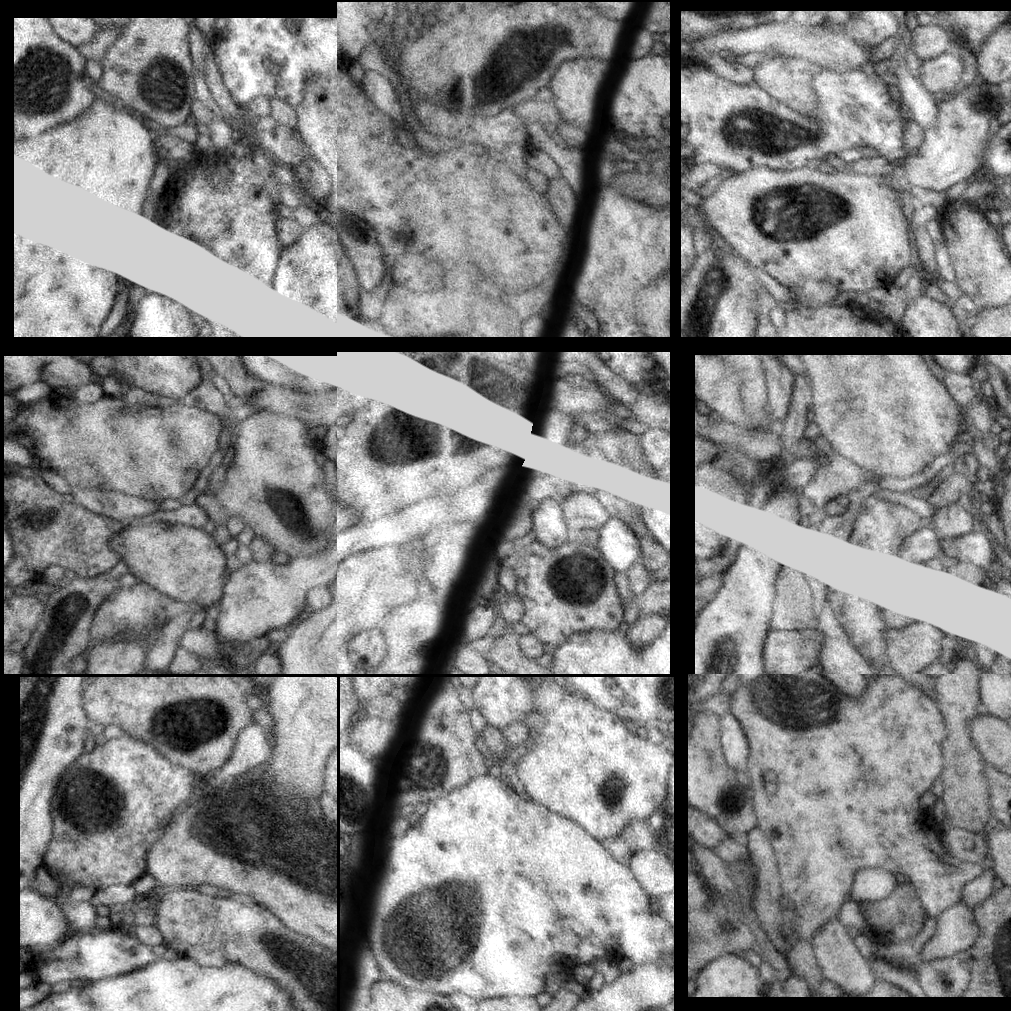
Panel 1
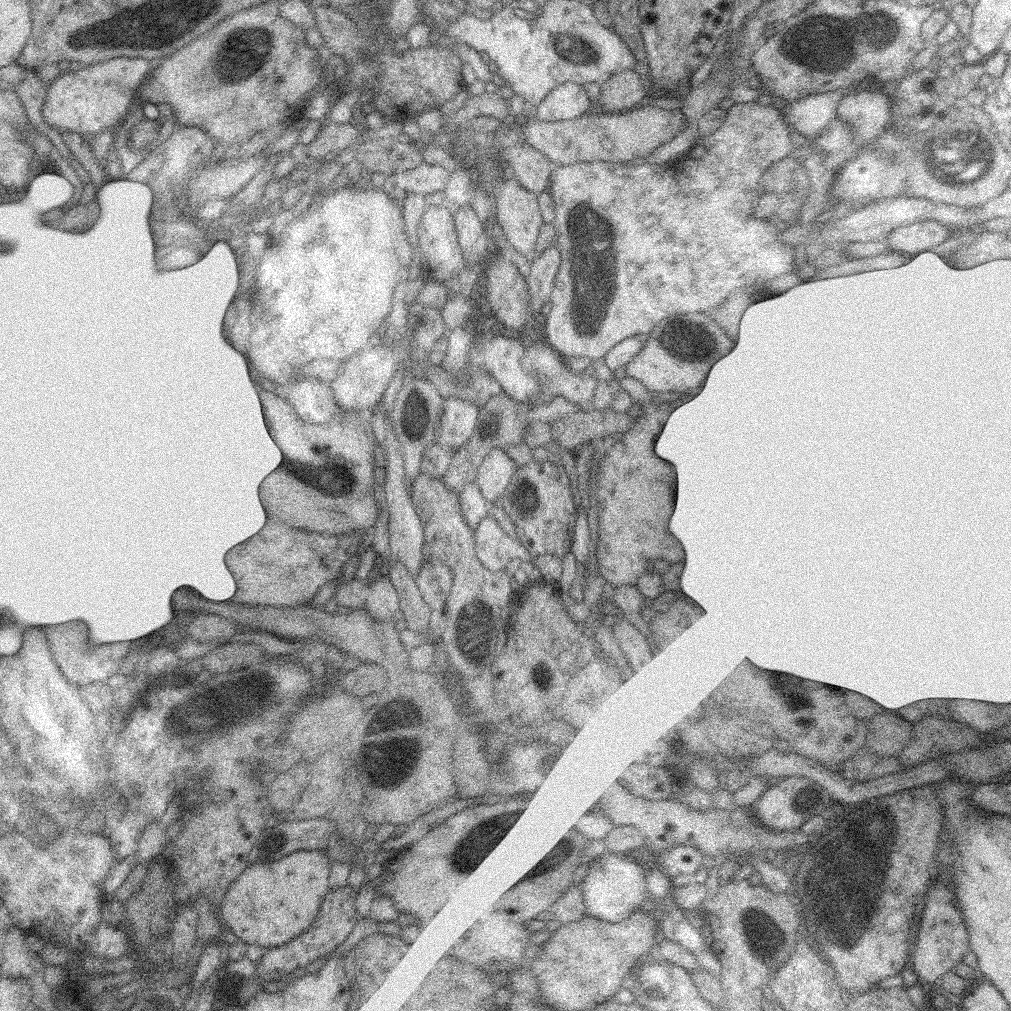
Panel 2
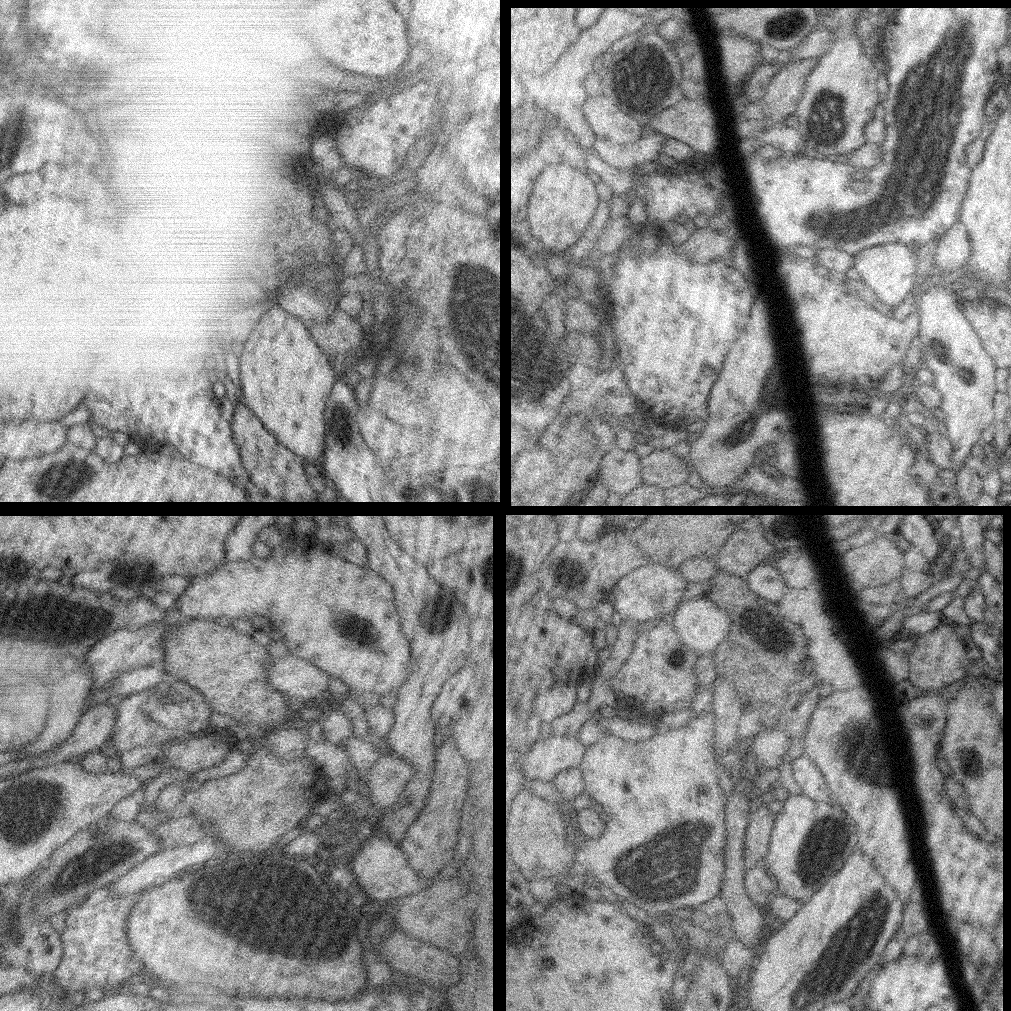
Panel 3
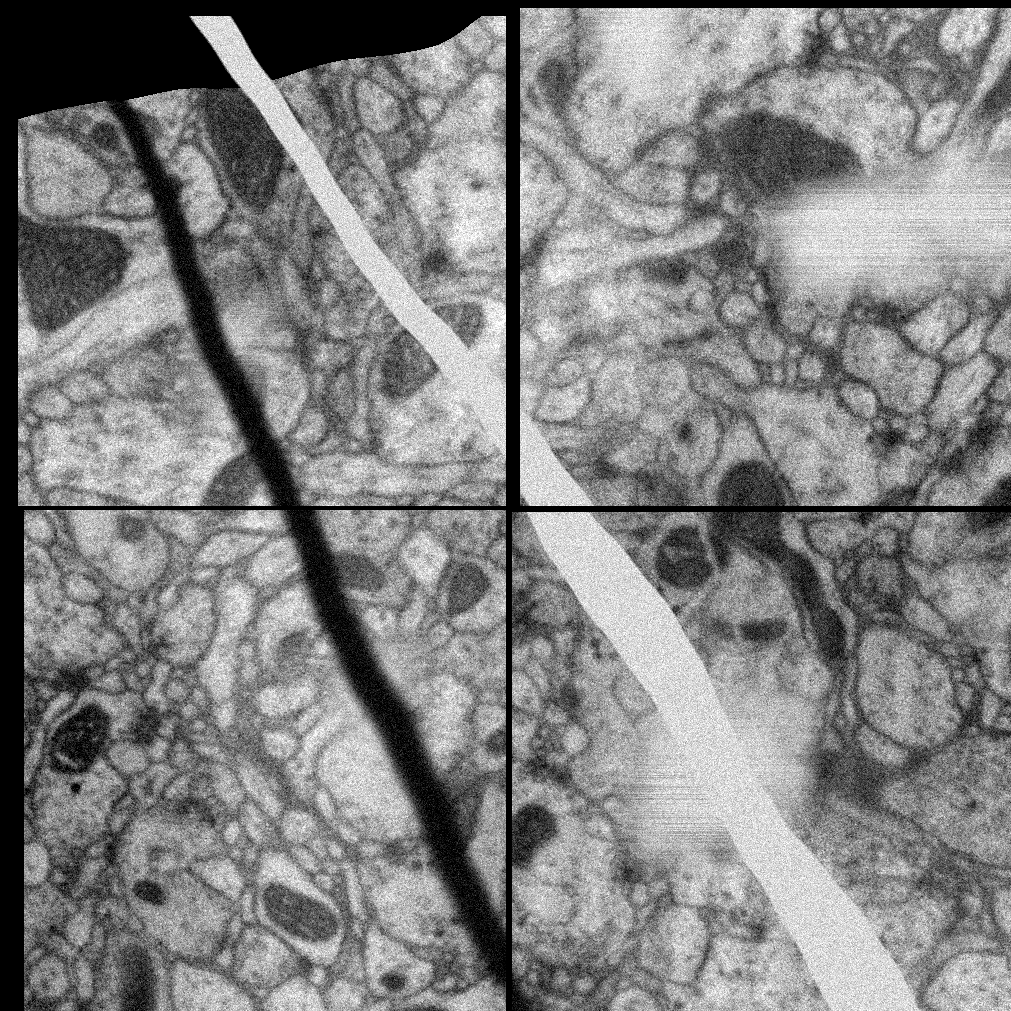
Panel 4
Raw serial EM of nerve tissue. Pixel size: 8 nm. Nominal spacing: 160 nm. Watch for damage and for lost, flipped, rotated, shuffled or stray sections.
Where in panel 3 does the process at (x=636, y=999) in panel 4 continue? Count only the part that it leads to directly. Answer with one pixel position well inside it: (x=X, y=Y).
(x=622, y=157)

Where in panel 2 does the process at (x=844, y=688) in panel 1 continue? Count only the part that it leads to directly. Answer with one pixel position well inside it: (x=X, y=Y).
(x=543, y=271)

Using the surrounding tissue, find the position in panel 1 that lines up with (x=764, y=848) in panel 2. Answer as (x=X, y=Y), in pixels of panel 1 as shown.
(x=306, y=738)

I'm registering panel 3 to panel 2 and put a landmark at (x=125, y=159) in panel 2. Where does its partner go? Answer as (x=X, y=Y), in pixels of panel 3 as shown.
(x=996, y=299)

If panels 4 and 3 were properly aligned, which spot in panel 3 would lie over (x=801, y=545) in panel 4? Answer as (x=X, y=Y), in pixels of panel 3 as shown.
(x=381, y=560)

